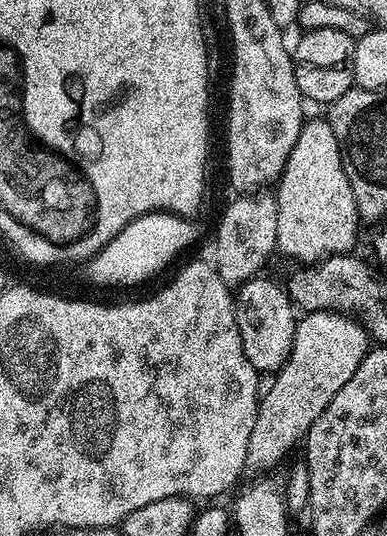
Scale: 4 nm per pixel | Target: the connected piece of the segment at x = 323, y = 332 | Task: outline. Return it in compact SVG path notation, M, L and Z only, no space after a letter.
M333 309L299 316L290 358L273 374L270 390L265 390L258 402L256 423L252 423L252 435L248 435L246 469L270 471L266 469L285 462L286 452L305 438L312 423L320 419L320 411L332 403L332 395L356 375L356 367L360 367L371 345L365 326L353 316Z

